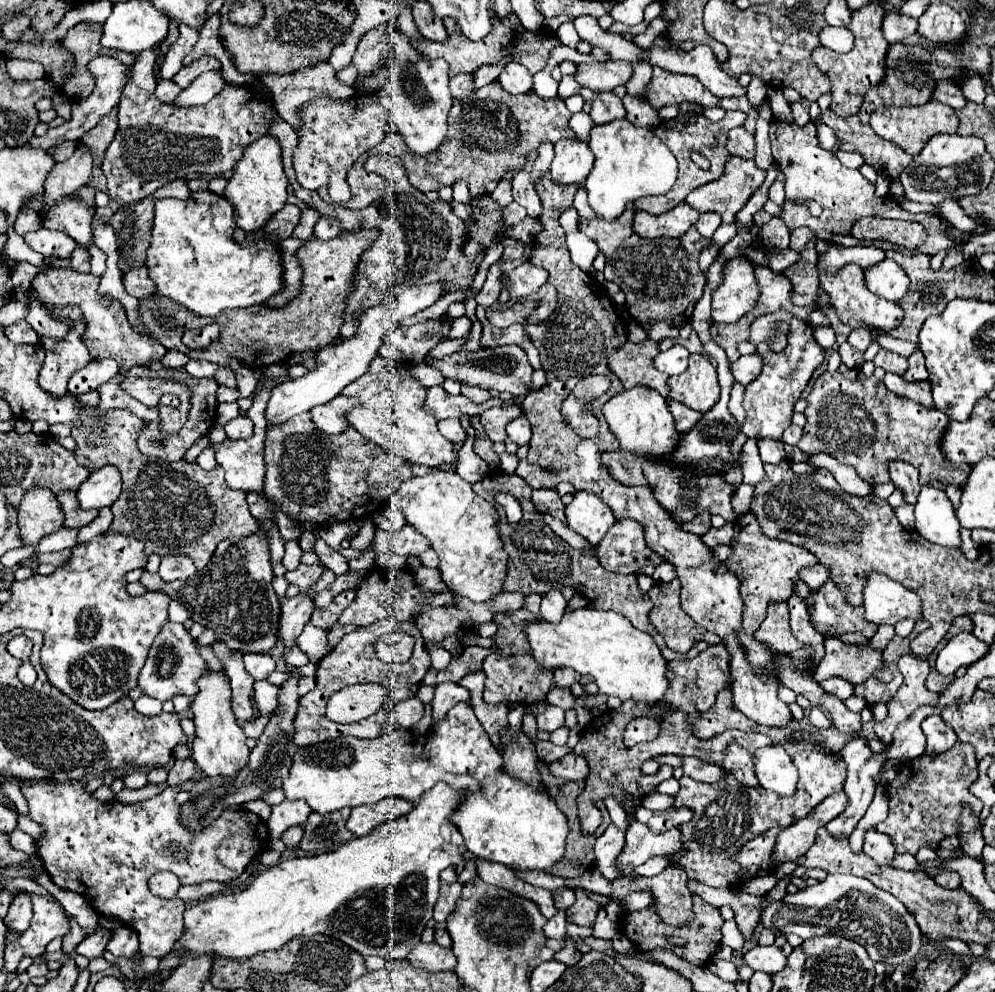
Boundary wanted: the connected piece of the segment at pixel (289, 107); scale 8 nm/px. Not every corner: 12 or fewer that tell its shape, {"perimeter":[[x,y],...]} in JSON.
{"perimeter":[[330,62],[264,74],[278,116],[298,130],[298,106],[318,96],[350,98]]}

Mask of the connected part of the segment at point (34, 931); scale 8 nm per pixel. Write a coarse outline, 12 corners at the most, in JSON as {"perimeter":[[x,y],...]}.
{"perimeter":[[30,896],[34,920],[26,934],[6,944],[4,968],[38,958],[48,942],[70,932],[56,898]]}

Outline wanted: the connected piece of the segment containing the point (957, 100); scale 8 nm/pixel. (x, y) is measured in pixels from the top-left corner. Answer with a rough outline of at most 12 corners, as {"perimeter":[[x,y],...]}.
{"perimeter":[[938,82],[934,100],[952,106],[966,106],[966,98],[958,84]]}

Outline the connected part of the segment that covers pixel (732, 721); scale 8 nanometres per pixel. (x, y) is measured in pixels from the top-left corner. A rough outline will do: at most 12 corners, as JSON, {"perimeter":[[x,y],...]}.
{"perimeter":[[718,692],[716,704],[692,724],[700,740],[724,730],[764,732],[732,708],[730,696]]}

